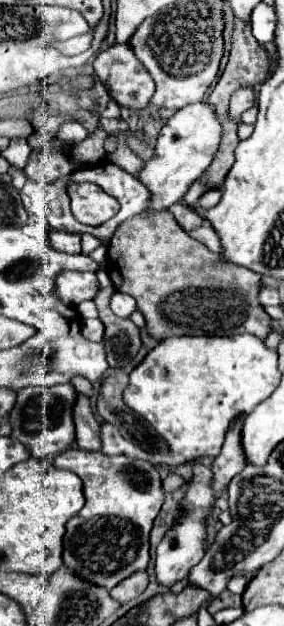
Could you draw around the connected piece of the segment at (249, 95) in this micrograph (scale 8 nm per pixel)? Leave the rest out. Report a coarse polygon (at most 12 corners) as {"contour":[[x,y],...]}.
{"contour":[[239,88],[229,106],[233,120],[241,122],[245,110],[255,104],[253,88]]}

